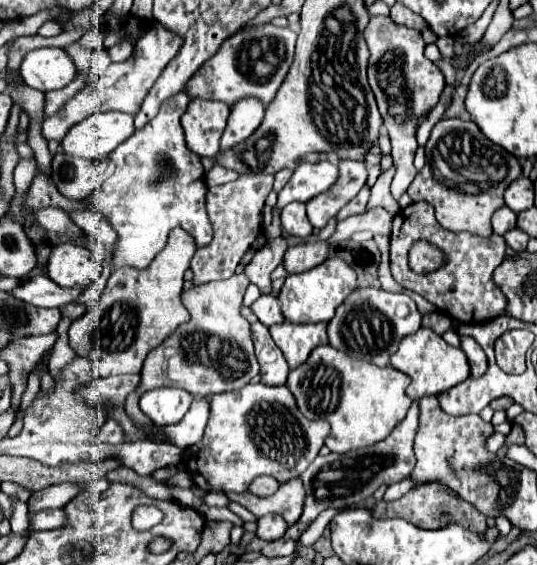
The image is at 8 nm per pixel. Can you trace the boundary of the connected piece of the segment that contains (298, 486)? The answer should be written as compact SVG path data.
M300 477L290 479L288 483L280 485L280 489L274 495L268 495L268 497L258 497L258 495L252 495L250 491L228 495L230 501L244 505L258 519L268 515L268 513L278 513L286 519L288 525L292 525L300 519L302 507L304 507L304 497L306 497L306 491L304 491Z

